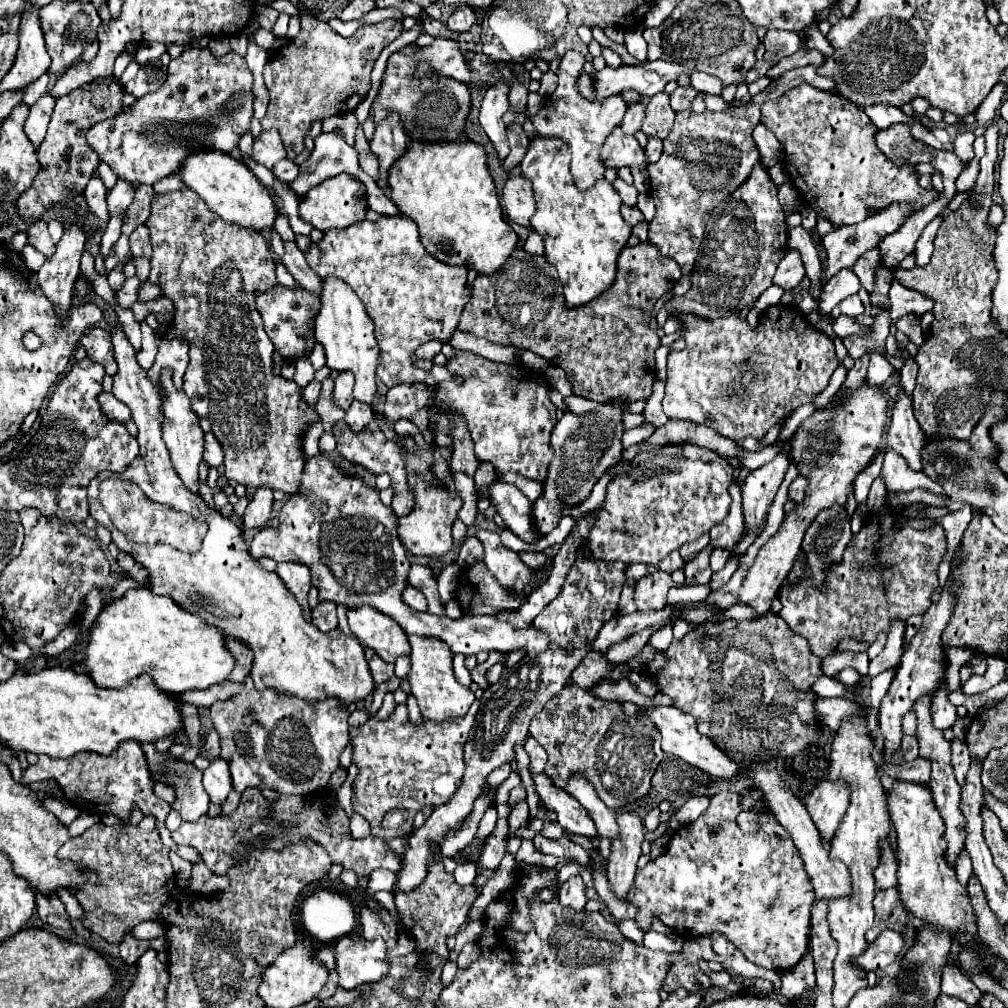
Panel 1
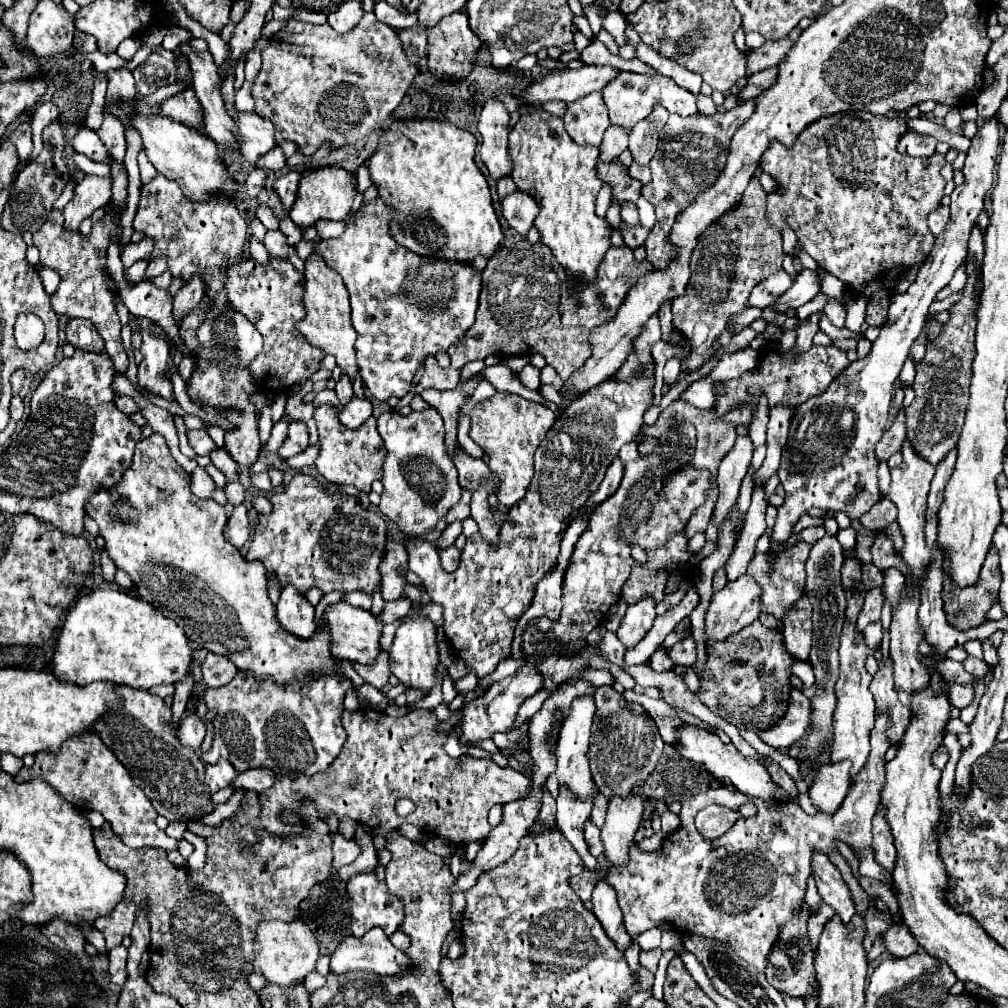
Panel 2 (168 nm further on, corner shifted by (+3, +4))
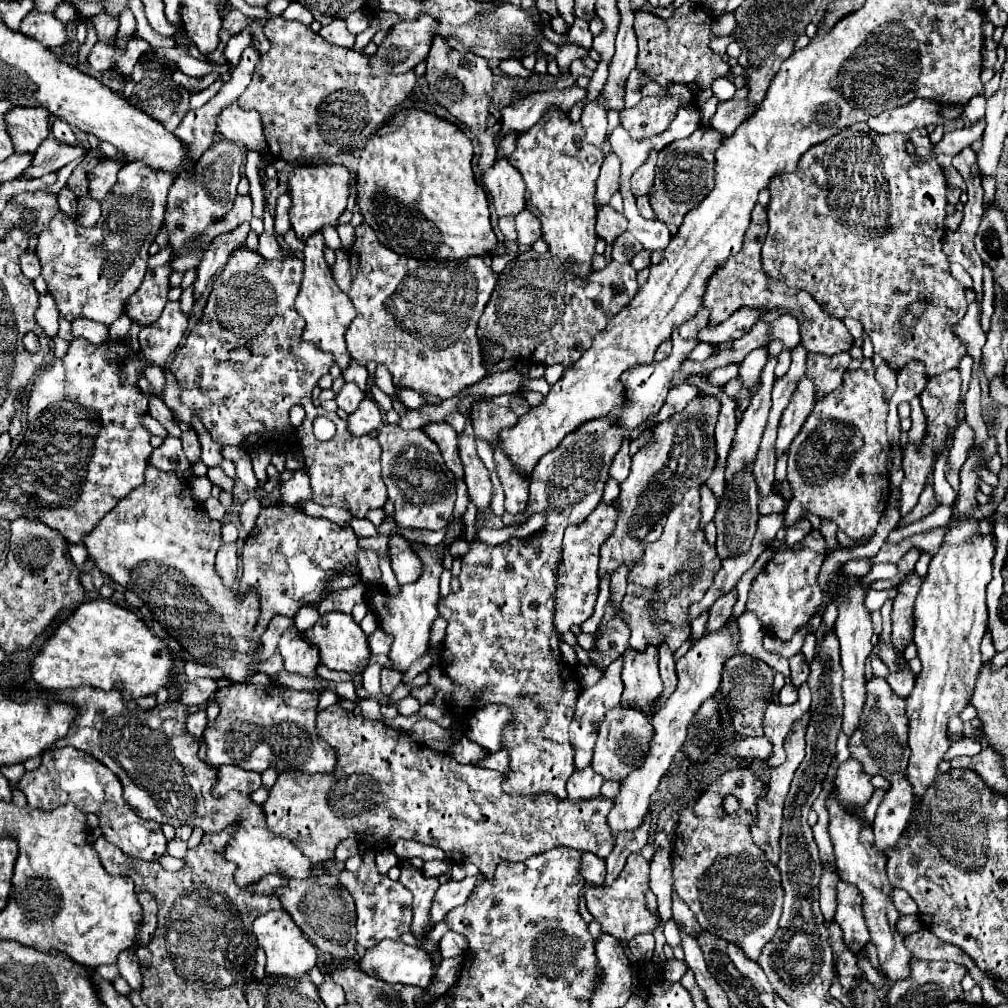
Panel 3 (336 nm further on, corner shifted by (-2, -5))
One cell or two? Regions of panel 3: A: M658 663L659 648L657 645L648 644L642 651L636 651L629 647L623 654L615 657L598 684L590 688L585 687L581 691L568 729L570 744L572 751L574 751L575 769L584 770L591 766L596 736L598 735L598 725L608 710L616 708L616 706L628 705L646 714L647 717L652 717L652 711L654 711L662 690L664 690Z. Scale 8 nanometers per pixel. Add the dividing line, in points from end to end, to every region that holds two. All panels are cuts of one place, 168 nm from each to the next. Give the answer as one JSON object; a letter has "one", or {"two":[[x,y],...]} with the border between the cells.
{"A":{"two":[[617,657],[621,660],[620,677],[623,690],[620,700],[622,704]]}}

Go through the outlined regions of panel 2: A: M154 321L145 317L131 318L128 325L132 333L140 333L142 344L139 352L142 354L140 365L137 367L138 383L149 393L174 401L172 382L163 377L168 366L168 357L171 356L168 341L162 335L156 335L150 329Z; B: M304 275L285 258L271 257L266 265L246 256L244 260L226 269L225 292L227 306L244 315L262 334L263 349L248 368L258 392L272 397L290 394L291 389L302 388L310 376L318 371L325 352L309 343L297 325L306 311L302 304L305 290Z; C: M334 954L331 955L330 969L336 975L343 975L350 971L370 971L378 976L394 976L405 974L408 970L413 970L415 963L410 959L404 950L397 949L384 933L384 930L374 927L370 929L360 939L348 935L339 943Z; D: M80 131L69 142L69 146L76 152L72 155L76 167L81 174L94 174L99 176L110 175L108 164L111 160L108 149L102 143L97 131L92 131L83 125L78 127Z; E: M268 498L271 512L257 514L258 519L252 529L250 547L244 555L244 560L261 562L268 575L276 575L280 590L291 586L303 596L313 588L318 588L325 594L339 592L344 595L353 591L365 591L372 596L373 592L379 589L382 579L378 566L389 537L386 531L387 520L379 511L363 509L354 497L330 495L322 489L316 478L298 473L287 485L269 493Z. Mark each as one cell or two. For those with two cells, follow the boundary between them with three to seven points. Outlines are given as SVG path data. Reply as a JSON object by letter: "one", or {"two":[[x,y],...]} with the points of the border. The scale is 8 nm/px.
{"A":"one","B":"one","C":"one","D":{"two":[[76,153],[84,154],[92,160],[107,164]]},"E":"one"}

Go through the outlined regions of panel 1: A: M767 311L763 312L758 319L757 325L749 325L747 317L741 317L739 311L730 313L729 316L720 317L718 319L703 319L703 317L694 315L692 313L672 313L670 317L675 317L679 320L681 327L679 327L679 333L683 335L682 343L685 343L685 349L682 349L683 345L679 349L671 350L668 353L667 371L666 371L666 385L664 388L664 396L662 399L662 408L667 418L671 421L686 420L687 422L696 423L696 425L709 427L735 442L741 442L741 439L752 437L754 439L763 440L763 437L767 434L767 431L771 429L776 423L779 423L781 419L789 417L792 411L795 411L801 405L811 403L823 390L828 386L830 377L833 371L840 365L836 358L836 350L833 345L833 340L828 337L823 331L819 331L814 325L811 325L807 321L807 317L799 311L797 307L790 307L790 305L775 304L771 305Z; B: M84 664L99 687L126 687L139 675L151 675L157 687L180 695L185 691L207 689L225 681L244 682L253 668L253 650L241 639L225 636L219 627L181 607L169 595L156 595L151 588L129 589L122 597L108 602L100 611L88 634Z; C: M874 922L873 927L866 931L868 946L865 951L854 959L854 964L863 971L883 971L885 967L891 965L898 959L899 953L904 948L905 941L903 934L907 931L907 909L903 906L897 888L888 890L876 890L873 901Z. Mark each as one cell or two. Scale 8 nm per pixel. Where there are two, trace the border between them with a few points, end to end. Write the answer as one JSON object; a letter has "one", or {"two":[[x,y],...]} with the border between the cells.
{"A":"one","B":{"two":[[227,637],[225,639],[226,647],[236,661],[228,679]]},"C":{"two":[[902,934],[895,930],[885,929],[868,944]]}}

